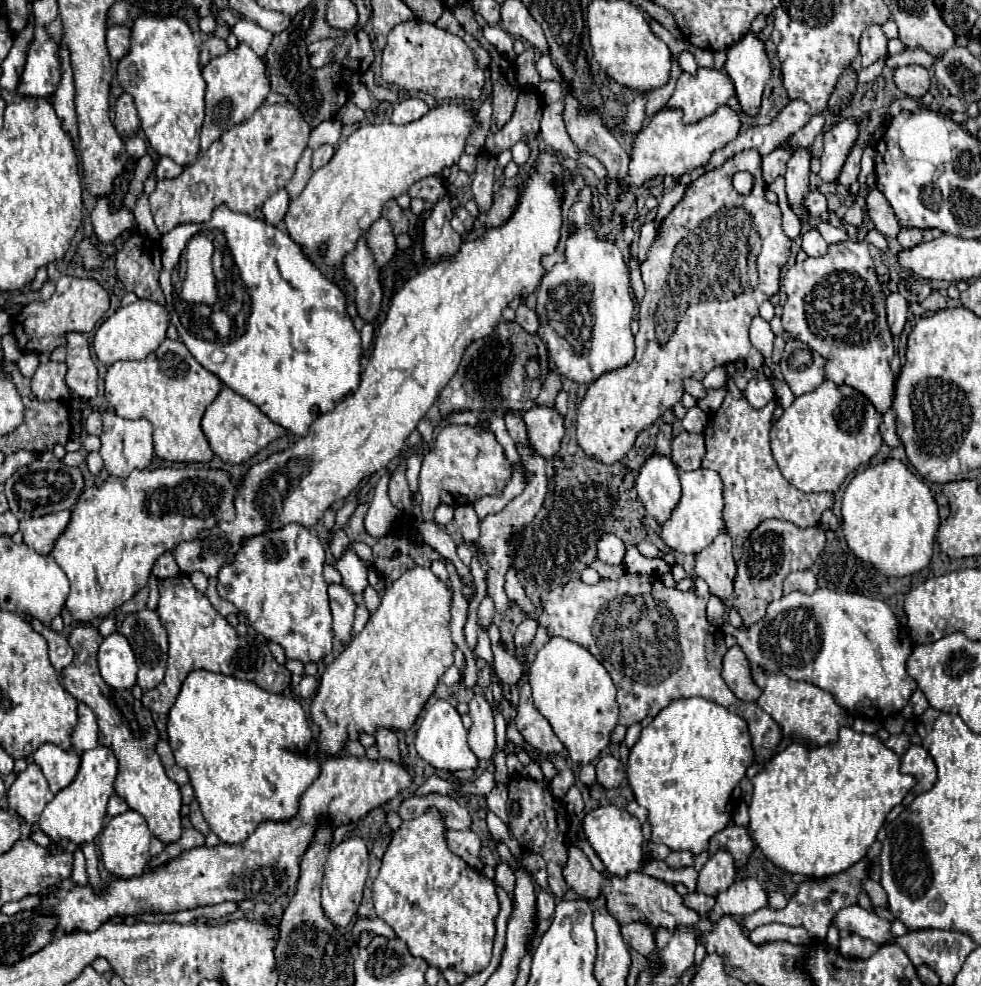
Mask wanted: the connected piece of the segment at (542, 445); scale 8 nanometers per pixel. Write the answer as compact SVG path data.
M534 406L522 414L522 420L528 432L528 446L544 460L550 460L560 450L564 436L564 418L554 408Z

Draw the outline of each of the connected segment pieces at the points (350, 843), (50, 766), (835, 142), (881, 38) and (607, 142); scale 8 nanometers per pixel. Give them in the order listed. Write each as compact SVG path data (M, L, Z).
M356 836L344 838L336 848L330 850L328 860L324 864L322 880L322 908L336 926L344 928L356 916L366 878L368 878L368 848L366 848L364 840L356 838Z
M42 744L30 760L40 764L52 792L66 788L80 768L80 756L76 750L62 750L54 744Z
M844 120L824 132L824 152L820 156L822 168L820 178L824 182L834 182L850 154L850 148L856 144L858 124L854 120Z
M868 26L860 38L860 56L862 56L862 66L874 64L880 56L886 56L886 36L880 26Z
M566 92L564 96L564 122L570 140L590 156L596 156L608 170L608 176L614 180L624 180L628 174L628 152L620 146L614 134L602 124L602 118L596 112L582 114L578 100Z

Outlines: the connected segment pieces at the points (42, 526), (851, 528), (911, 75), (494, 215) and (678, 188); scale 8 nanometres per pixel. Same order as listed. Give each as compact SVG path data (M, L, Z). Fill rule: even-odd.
M62 510L42 518L22 520L20 532L24 534L24 542L38 554L50 554L58 536L66 530L70 522L70 514L72 514L70 510Z
M896 458L858 472L842 494L842 530L848 546L858 558L888 576L906 576L928 566L938 524L938 504L932 490Z
M908 64L894 70L896 86L910 98L922 98L930 88L930 74L924 66Z
M500 186L500 190L494 194L494 204L488 214L480 214L474 228L480 228L484 224L490 226L502 226L516 210L520 200L520 188L518 186Z
M676 184L672 190L664 192L664 196L660 198L660 204L658 204L658 214L656 214L656 222L658 222L658 224L660 224L660 222L666 218L666 214L670 214L670 210L682 200L684 192L686 192L686 186L684 186L684 184Z

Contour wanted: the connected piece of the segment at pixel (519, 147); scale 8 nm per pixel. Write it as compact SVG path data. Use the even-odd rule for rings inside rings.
M518 142L514 148L512 148L512 156L514 156L514 162L518 166L524 166L530 158L530 146L526 142Z

